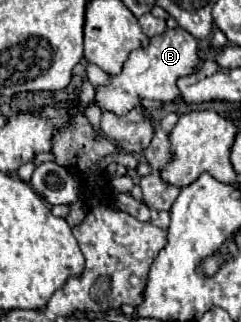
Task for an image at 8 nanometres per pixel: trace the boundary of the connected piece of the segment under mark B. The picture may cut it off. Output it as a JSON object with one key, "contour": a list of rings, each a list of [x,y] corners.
{"contour":[[[168,28],[164,34],[150,38],[150,44],[146,48],[134,50],[120,76],[112,78],[112,84],[106,88],[96,88],[96,102],[102,110],[110,110],[114,114],[126,114],[132,108],[138,106],[140,98],[160,100],[160,102],[174,102],[180,98],[180,90],[176,82],[184,76],[190,76],[196,72],[200,64],[198,58],[198,42],[196,38],[186,32],[184,28]]]}

